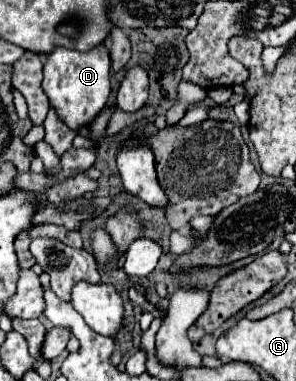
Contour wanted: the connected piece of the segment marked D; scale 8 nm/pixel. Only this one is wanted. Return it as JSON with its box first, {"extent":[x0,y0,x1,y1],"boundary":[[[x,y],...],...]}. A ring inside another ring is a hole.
{"extent":[43,43,111,129],"boundary":[[[99,43],[91,51],[75,51],[67,47],[55,47],[43,67],[43,91],[49,103],[57,109],[59,117],[71,127],[79,129],[87,125],[105,107],[111,93],[111,57],[105,43]]]}

